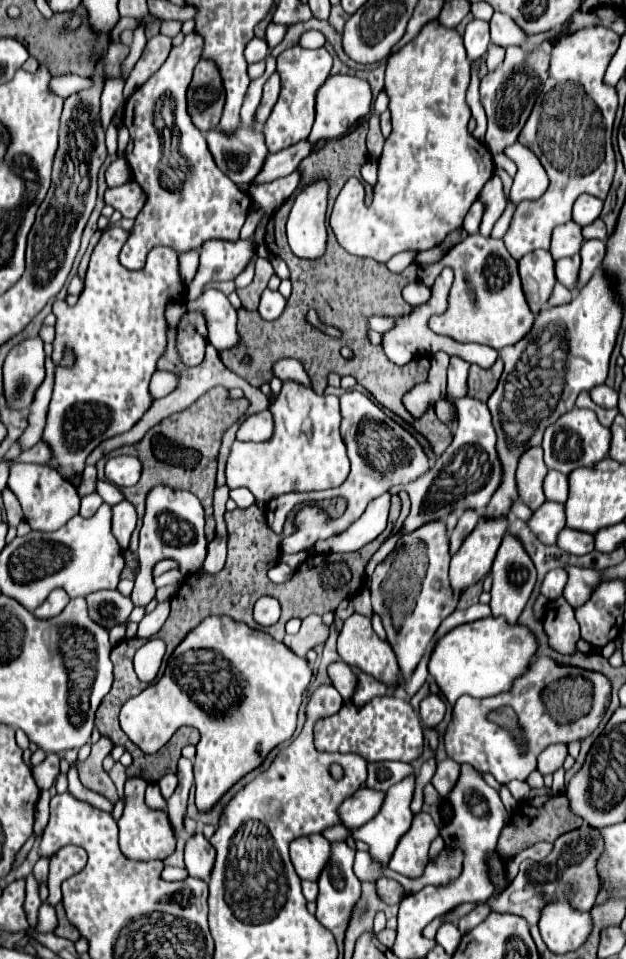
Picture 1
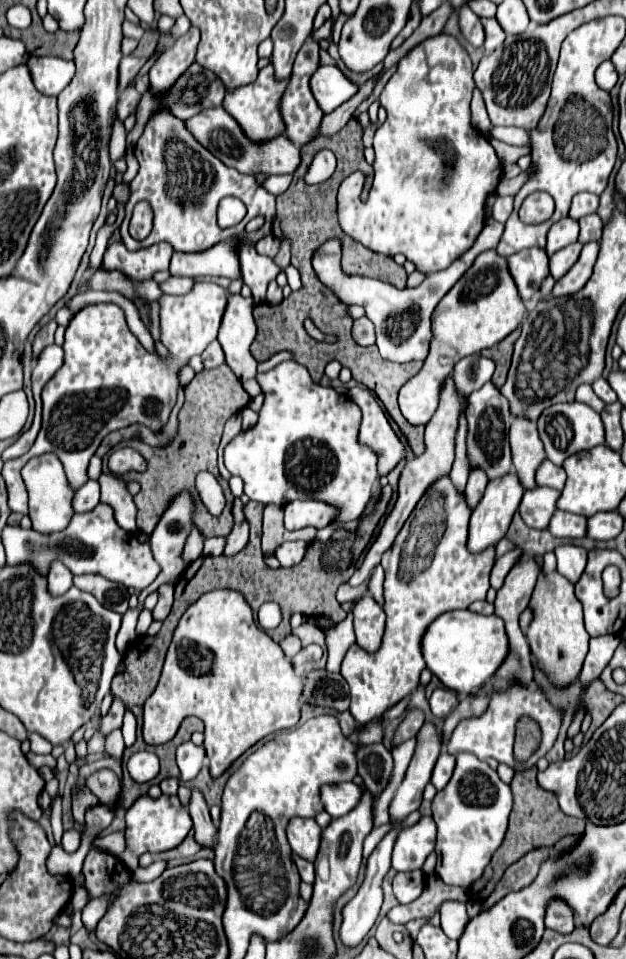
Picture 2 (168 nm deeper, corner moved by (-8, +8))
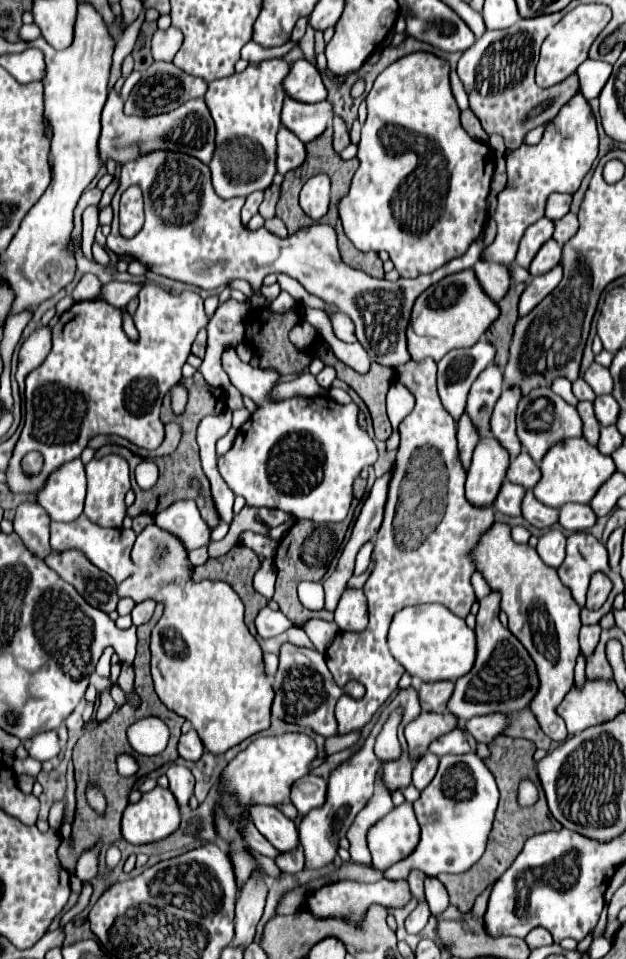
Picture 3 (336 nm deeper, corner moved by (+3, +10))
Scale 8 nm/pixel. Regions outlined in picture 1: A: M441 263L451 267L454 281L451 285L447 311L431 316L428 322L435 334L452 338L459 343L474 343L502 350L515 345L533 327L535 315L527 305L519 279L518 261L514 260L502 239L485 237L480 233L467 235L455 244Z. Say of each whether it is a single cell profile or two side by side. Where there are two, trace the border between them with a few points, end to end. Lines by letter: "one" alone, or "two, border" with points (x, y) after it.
A: one

